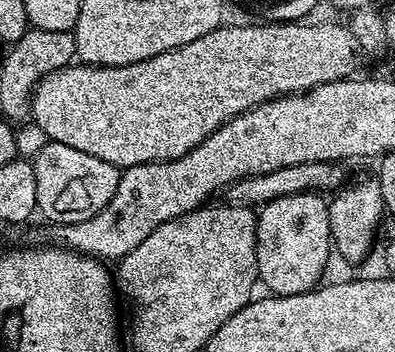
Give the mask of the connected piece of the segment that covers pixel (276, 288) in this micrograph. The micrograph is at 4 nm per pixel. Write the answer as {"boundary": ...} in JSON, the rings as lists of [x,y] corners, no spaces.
{"boundary":[[[298,193],[286,195],[268,202],[259,210],[256,219],[256,276],[265,285],[269,294],[285,297],[286,295],[298,295],[321,284],[320,276],[328,265],[328,256],[333,256],[333,239],[330,231],[330,218],[328,216],[328,204],[321,194]]]}

